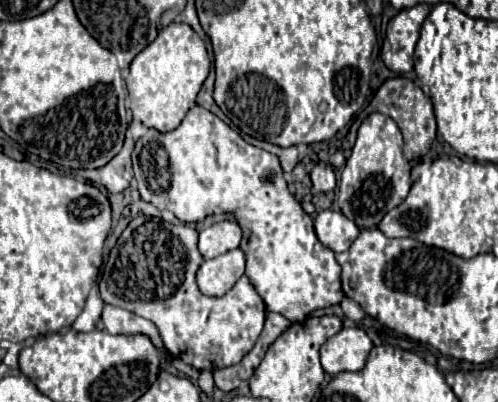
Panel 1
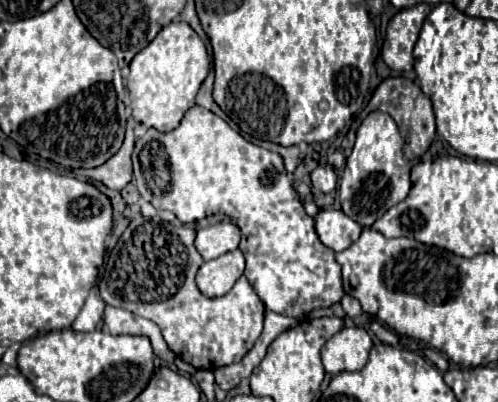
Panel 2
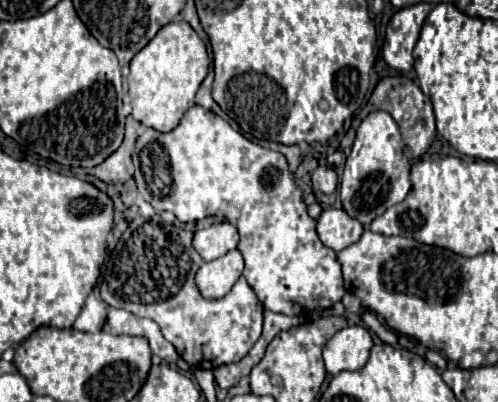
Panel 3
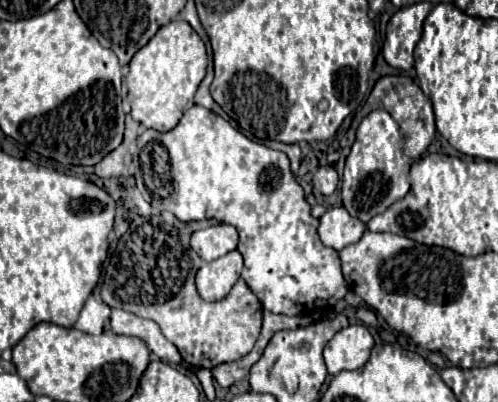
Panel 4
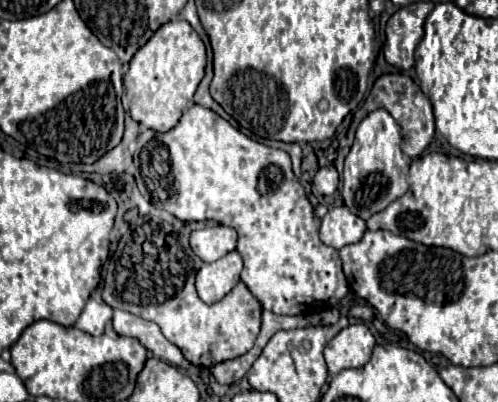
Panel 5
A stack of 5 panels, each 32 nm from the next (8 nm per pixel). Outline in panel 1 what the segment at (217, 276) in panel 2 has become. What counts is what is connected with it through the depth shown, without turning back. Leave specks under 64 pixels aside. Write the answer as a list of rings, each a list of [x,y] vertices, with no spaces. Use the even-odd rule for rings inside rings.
[[[240,248],[230,250],[218,258],[204,260],[196,274],[200,292],[206,296],[224,296],[244,274],[244,264],[246,260]]]

